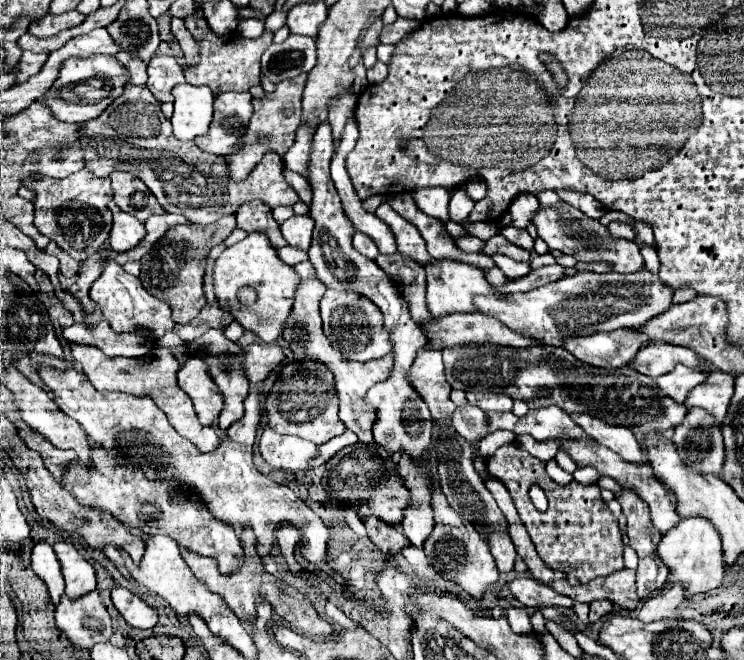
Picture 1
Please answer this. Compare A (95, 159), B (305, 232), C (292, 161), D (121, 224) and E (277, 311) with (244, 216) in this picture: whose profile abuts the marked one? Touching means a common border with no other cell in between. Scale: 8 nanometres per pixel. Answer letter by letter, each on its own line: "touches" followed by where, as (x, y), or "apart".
A: touches (250, 201)
B: touches (282, 235)
C: apart
D: apart
E: touches (266, 236)

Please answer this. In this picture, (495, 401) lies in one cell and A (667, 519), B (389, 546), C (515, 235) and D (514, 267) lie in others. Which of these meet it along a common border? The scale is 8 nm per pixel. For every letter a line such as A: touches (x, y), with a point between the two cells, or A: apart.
A: touches (499, 412)
B: apart
C: apart
D: apart

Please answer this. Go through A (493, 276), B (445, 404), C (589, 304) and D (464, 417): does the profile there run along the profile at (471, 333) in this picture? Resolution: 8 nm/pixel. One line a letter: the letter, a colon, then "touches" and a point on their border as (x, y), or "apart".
A: apart
B: touches (434, 348)
C: touches (510, 327)
D: apart

